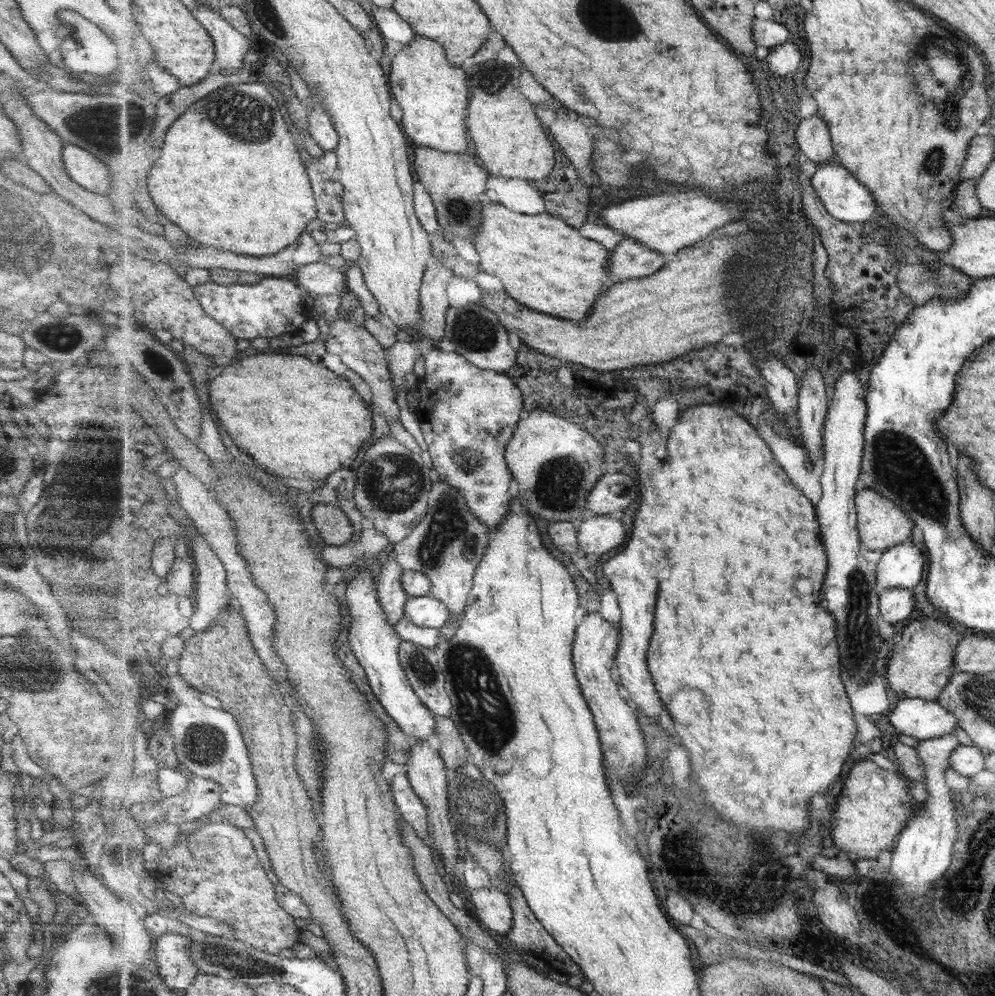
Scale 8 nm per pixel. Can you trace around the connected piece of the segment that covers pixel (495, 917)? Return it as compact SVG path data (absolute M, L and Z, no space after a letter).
M495 884L468 893L478 920L497 937L505 936L514 925L514 910L510 896Z

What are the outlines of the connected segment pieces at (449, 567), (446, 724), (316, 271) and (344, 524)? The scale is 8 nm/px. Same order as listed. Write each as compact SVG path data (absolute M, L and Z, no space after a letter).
M439 482L430 492L428 503L428 514L407 539L395 545L394 556L404 570L422 572L431 579L432 596L444 602L452 616L440 629L443 640L450 640L459 630L455 618L466 611L479 563L493 532L471 512L458 488Z
M436 716L435 739L448 770L457 771L471 762L461 731L449 716Z
M323 261L302 267L292 278L304 291L314 295L341 296L347 289L344 271L332 268Z
M327 499L323 504L314 506L312 519L327 545L344 546L356 534L346 512L335 504L335 500Z

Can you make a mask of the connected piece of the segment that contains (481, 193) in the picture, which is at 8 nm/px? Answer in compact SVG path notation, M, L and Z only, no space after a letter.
M414 145L412 156L416 178L431 193L441 226L450 226L452 234L459 238L468 239L469 242L475 240L483 220L481 212L483 212L483 202L486 198L487 178L491 175L488 169L476 156L467 153L443 152L421 145Z

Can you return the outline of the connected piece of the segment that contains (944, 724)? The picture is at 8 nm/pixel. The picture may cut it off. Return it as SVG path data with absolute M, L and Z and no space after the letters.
M896 698L888 716L890 724L901 735L927 741L955 732L958 718L938 700Z

